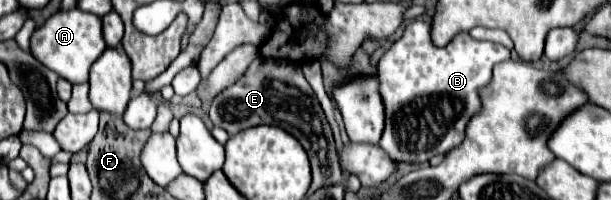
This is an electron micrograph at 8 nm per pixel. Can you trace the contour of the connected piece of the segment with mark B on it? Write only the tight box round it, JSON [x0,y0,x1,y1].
[377,18,511,162]

